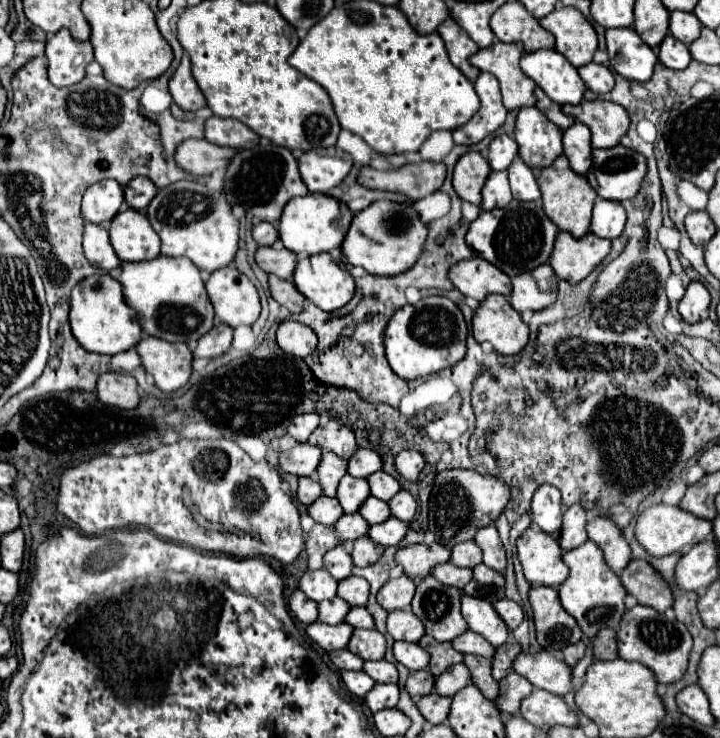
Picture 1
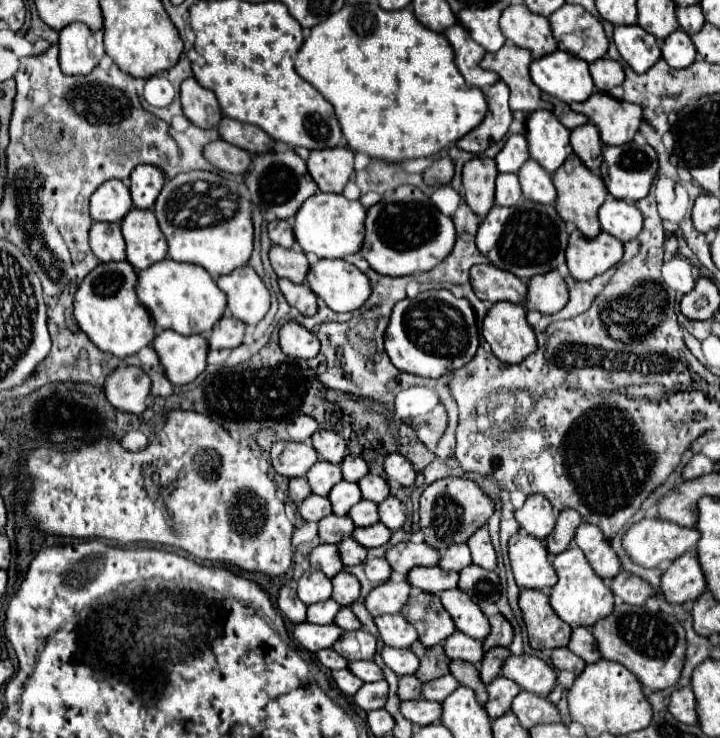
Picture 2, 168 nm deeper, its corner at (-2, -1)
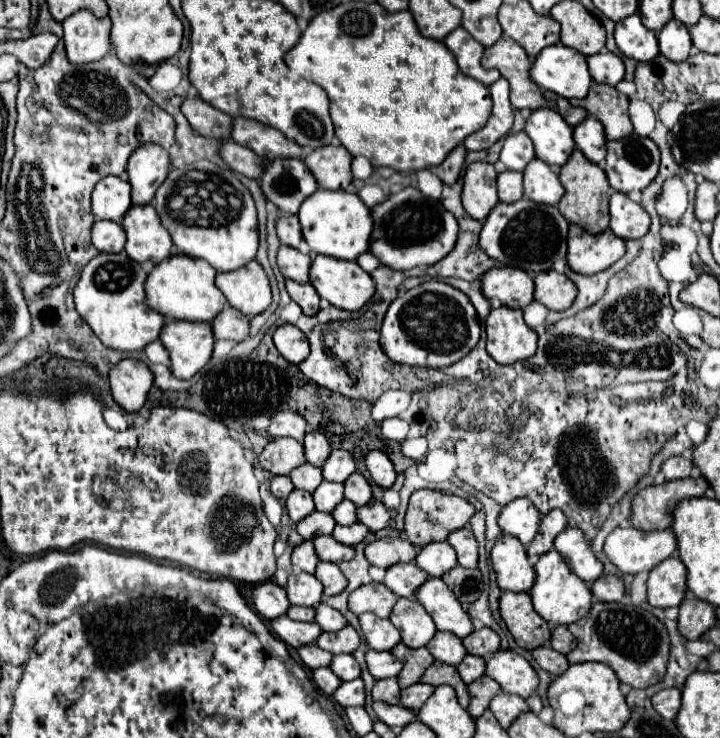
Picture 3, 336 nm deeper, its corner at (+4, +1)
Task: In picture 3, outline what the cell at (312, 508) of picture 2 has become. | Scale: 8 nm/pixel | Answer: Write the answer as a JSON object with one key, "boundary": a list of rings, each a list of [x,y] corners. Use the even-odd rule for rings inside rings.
{"boundary":[[[292,490],[286,498],[286,510],[292,522],[300,522],[304,516],[314,512],[314,500],[312,494],[306,490]]]}

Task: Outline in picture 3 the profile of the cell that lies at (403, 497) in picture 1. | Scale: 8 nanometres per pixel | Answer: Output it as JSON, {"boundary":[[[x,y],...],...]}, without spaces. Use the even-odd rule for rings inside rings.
{"boundary":[[[372,500],[370,504],[358,508],[358,522],[364,524],[372,532],[378,532],[378,530],[386,528],[388,520],[390,520],[388,508],[378,500]]]}

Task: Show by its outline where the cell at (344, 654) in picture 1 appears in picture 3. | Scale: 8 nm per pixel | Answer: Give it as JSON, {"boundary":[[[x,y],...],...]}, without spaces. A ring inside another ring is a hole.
{"boundary":[[[306,644],[306,646],[298,648],[298,656],[304,662],[304,666],[308,666],[310,670],[320,668],[320,666],[328,666],[330,664],[330,658],[332,658],[330,652],[318,648],[316,644]]]}

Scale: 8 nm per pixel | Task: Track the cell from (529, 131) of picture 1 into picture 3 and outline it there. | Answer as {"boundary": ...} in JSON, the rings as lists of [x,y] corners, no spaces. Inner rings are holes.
{"boundary":[[[538,108],[526,120],[524,132],[532,138],[536,158],[550,166],[564,166],[574,150],[574,128],[556,110]]]}

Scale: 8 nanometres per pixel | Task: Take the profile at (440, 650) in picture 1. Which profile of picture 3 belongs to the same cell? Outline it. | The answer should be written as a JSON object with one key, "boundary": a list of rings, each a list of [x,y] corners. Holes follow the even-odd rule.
{"boundary":[[[396,644],[390,650],[390,654],[396,656],[404,664],[404,668],[398,674],[400,688],[408,688],[408,686],[416,684],[422,678],[424,670],[434,662],[434,658],[430,656],[430,652],[426,648],[416,648],[414,650],[414,648],[408,648],[404,644]]]}

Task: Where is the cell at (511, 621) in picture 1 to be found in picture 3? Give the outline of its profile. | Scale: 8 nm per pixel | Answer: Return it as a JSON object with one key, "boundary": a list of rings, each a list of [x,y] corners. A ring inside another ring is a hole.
{"boundary":[[[482,628],[482,630],[472,632],[470,636],[466,636],[462,640],[462,644],[464,644],[464,648],[466,648],[468,654],[488,658],[488,656],[492,656],[498,650],[500,636],[494,630],[490,630],[490,628]]]}

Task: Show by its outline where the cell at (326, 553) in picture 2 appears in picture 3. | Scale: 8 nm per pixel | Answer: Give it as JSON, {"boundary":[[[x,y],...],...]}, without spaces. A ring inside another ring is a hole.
{"boundary":[[[310,540],[302,542],[300,546],[296,546],[296,548],[292,550],[292,566],[294,566],[296,570],[302,570],[302,572],[310,572],[310,574],[312,574],[318,562],[320,562],[320,560],[318,560],[318,556],[316,556],[316,552],[314,552],[314,544],[312,544]]]}

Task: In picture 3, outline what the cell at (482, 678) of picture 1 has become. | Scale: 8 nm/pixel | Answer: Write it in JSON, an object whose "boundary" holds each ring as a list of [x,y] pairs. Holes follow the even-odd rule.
{"boundary":[[[434,662],[430,668],[426,668],[422,680],[424,684],[432,684],[432,686],[440,686],[440,684],[448,684],[456,690],[456,696],[458,696],[458,702],[462,704],[462,708],[468,708],[468,690],[466,690],[466,684],[462,682],[462,678],[458,676],[456,668],[450,666],[450,664],[444,664],[444,662]]]}

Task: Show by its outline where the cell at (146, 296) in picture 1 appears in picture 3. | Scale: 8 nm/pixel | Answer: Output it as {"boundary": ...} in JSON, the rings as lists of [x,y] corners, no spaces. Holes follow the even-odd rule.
{"boundary":[[[170,256],[148,274],[146,280],[146,302],[164,316],[174,316],[176,320],[198,320],[210,322],[226,304],[226,296],[214,284],[216,270],[206,264],[206,260],[194,260],[190,256]]]}

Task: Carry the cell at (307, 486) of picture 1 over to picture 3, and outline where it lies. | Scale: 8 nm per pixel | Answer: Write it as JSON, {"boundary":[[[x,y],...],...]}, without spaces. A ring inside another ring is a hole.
{"boundary":[[[274,476],[272,480],[272,494],[280,500],[286,500],[286,496],[294,490],[294,484],[288,476]]]}

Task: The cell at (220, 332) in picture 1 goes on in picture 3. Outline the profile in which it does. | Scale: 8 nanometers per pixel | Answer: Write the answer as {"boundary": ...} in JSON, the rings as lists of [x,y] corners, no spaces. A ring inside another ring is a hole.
{"boundary":[[[226,306],[214,320],[212,320],[212,328],[214,328],[214,338],[218,340],[236,340],[242,342],[248,338],[250,332],[250,318],[246,314],[242,314],[240,310]]]}

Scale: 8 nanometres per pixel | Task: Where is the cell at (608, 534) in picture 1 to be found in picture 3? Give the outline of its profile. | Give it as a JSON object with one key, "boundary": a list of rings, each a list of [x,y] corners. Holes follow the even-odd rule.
{"boundary":[[[566,528],[560,532],[554,540],[554,548],[562,554],[570,570],[584,582],[590,584],[602,576],[604,566],[592,554],[590,544],[584,540],[584,532],[580,528]]]}

